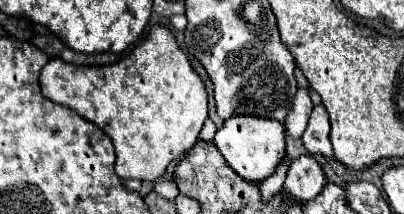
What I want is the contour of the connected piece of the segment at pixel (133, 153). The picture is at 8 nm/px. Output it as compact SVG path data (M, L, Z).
M153 26L147 38L139 42L129 56L115 64L103 66L77 66L67 64L59 58L49 60L39 76L41 94L57 104L65 104L81 118L93 122L111 138L115 146L115 174L137 180L157 180L165 168L177 160L181 154L191 150L199 140L203 122L207 120L207 92L201 78L191 68L187 56L179 50L175 36L167 26Z

